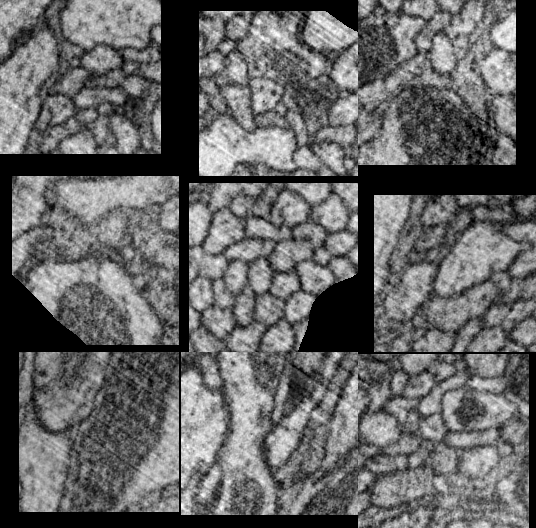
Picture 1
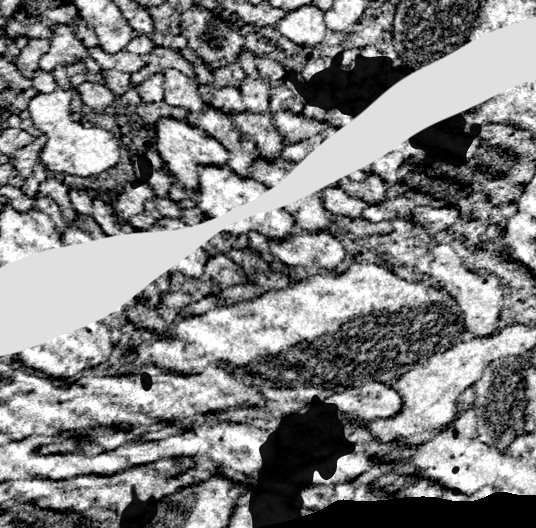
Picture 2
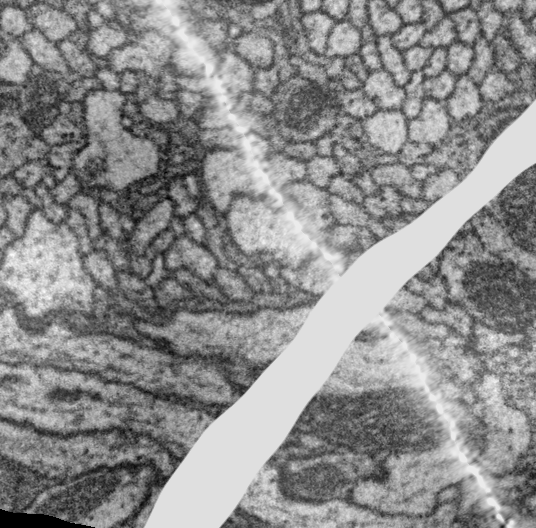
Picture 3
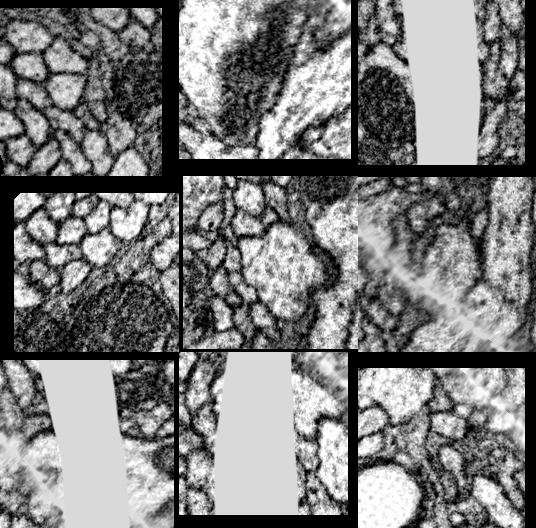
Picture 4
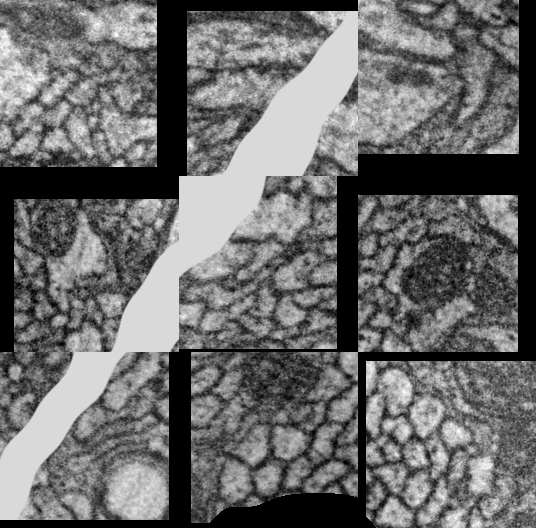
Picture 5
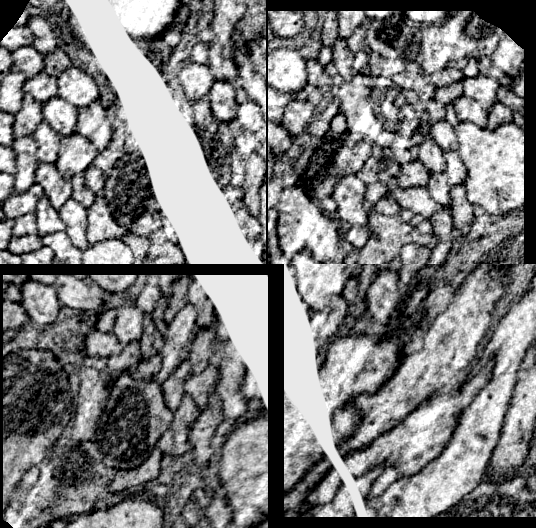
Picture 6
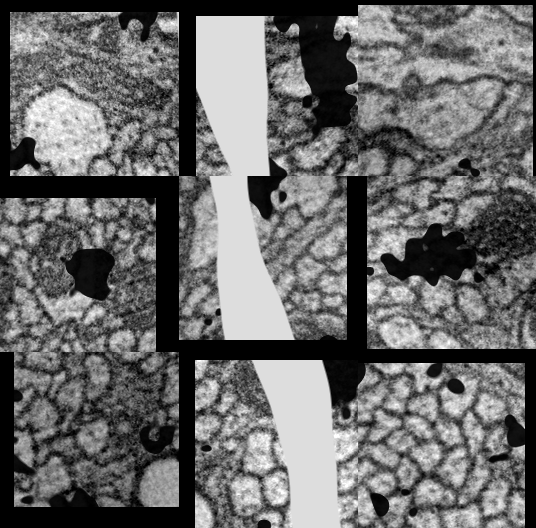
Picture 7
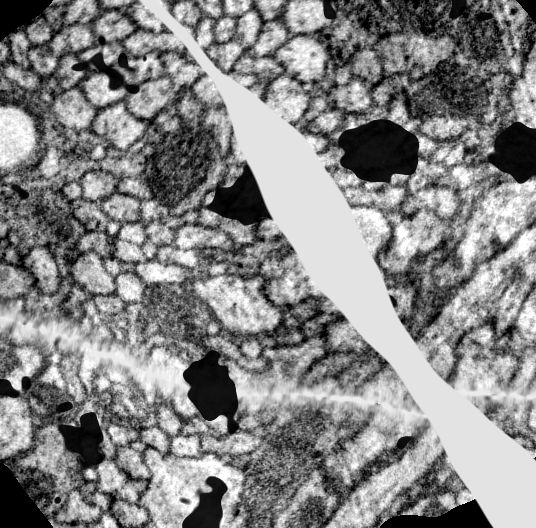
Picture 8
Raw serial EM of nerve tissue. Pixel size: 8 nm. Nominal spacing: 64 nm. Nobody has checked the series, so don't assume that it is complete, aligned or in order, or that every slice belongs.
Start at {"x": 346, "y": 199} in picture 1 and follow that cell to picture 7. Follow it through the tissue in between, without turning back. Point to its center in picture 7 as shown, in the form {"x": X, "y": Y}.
{"x": 246, "y": 496}

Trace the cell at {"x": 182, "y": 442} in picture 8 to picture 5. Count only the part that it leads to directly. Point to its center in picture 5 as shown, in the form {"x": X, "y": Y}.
{"x": 33, "y": 110}

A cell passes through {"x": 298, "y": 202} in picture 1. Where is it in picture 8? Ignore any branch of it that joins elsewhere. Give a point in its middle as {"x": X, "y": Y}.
{"x": 148, "y": 99}

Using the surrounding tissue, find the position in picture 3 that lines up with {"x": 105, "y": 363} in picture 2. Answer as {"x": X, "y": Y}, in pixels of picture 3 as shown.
{"x": 81, "y": 309}

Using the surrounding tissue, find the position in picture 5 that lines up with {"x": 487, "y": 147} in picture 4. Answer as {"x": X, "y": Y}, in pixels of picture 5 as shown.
{"x": 463, "y": 230}

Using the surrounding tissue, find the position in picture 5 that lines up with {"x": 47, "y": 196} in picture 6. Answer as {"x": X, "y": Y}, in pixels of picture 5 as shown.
{"x": 339, "y": 438}

